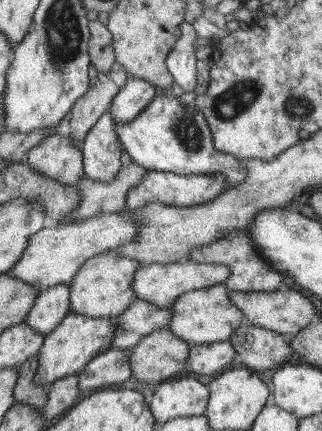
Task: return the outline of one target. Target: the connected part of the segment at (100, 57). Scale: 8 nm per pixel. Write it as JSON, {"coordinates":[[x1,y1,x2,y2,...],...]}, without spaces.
{"coordinates":[[95,20,89,24,91,39,89,42,89,54,98,74,111,72,116,63,116,49,114,48,114,36,108,25]]}

